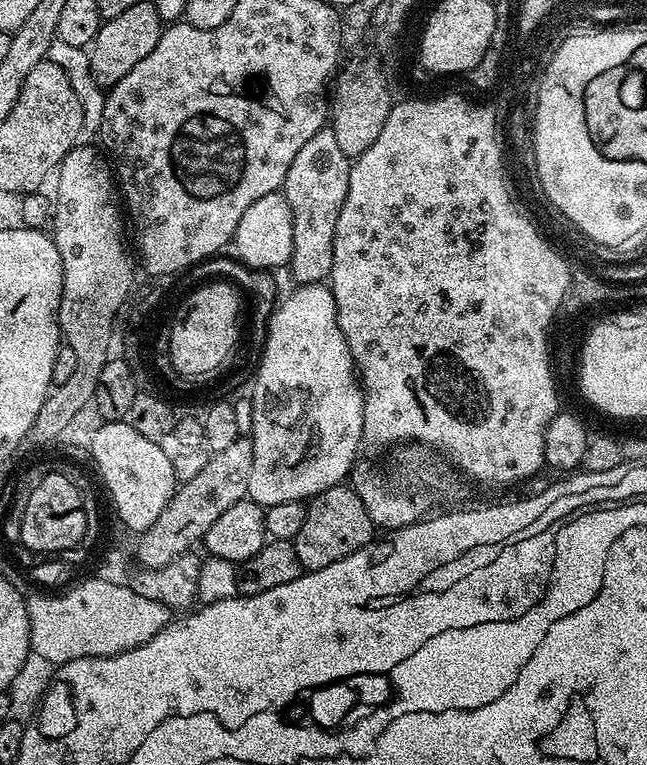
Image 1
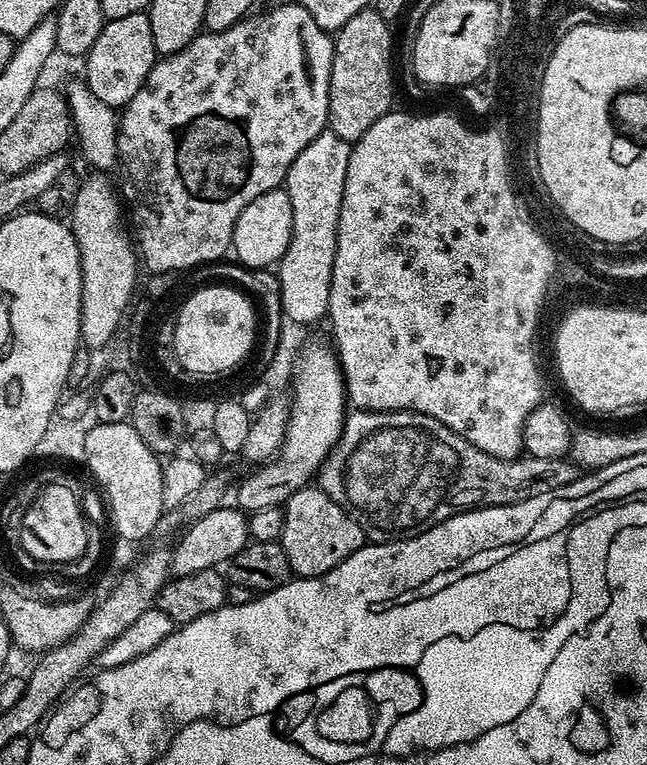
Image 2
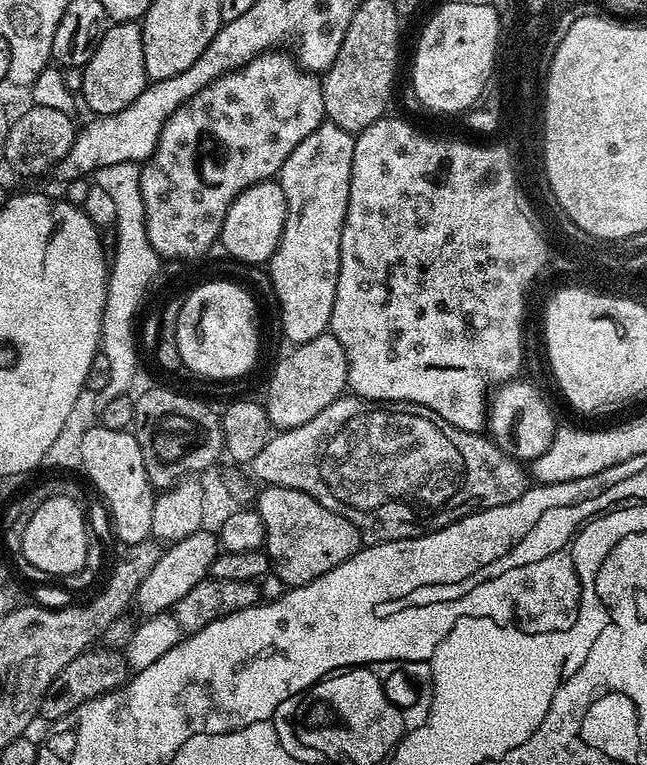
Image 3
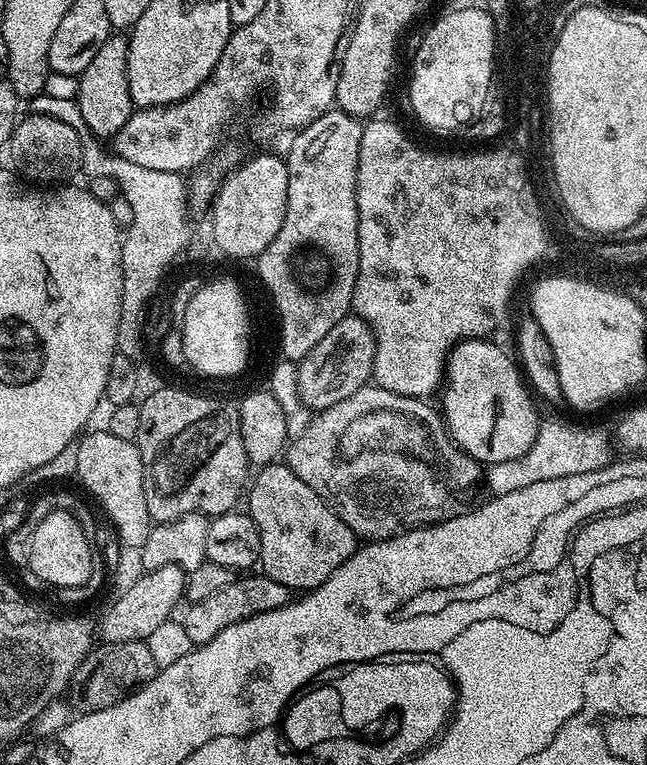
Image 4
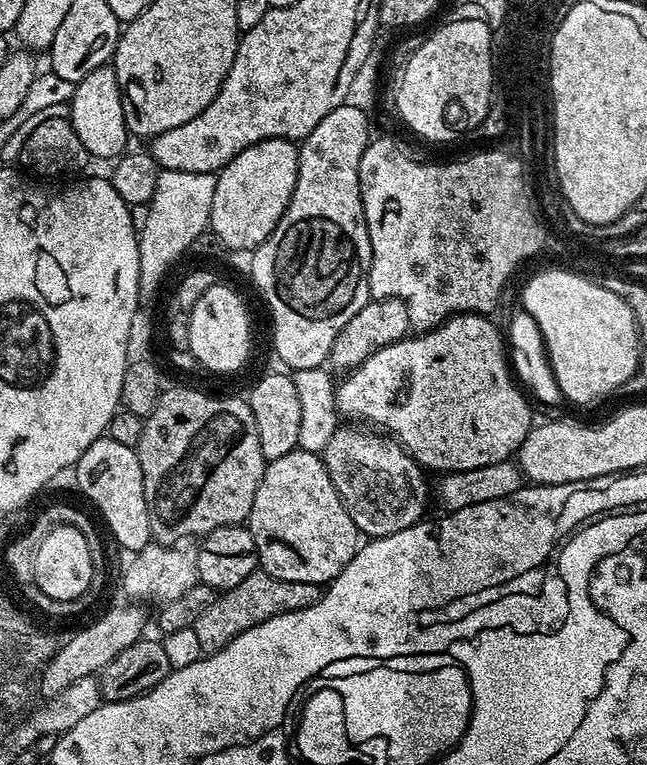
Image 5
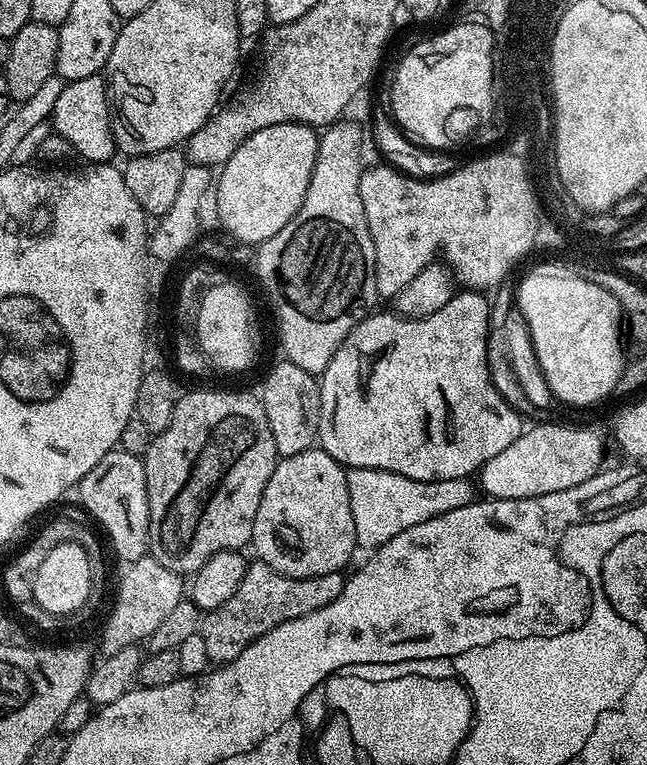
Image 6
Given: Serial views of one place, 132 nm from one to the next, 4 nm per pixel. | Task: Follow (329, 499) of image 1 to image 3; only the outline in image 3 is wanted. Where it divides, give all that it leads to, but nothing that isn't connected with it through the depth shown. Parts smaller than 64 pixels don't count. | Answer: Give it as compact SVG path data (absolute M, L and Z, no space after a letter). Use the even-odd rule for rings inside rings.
M261 487L254 507L262 518L262 526L266 526L263 551L268 553L271 575L276 575L288 588L314 582L314 578L334 570L334 566L346 562L362 547L358 530L345 516L326 510L326 506L302 490Z

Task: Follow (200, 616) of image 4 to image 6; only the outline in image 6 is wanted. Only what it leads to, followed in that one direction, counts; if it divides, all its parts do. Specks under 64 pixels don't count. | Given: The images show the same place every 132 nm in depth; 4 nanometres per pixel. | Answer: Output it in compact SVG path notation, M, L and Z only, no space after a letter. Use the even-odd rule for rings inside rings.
M249 563L234 595L203 617L199 632L206 642L209 661L216 666L234 662L234 658L238 658L250 642L262 638L262 634L274 630L274 626L282 626L282 622L290 622L294 618L314 614L314 610L322 610L322 606L330 606L330 602L342 594L345 579L343 571L310 578L290 578L265 564Z

